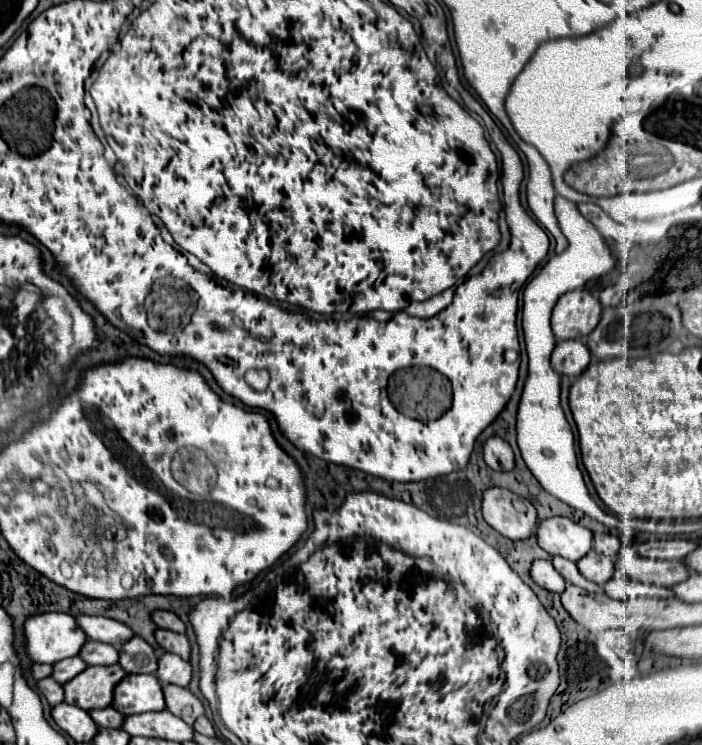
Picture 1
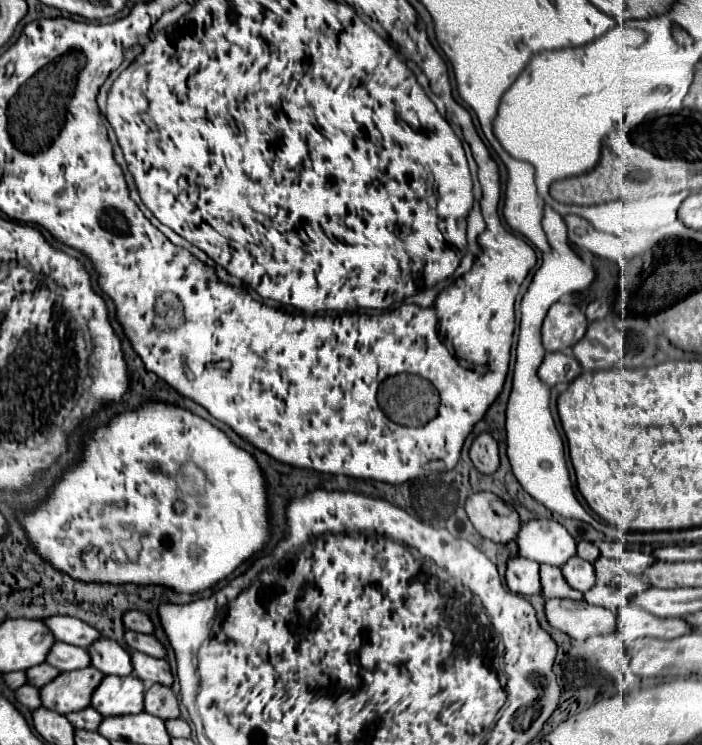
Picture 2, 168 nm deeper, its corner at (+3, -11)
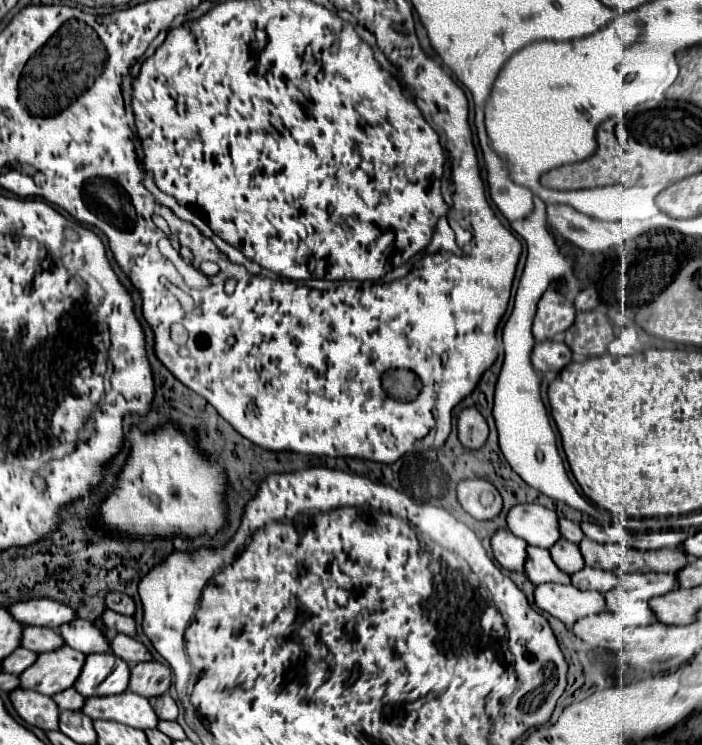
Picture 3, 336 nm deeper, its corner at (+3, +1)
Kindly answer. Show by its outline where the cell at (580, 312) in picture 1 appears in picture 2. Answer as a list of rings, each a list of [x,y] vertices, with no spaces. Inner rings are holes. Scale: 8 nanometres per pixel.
[[[556,302],[548,310],[542,326],[542,342],[546,352],[560,352],[568,346],[574,346],[578,340],[582,340],[586,328],[586,314],[578,306]]]

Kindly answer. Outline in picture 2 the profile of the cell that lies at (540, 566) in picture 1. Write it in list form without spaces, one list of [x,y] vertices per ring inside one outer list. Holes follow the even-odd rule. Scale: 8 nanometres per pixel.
[[[516,556],[508,562],[506,570],[506,584],[512,592],[522,596],[534,596],[540,594],[540,576],[538,576],[538,564],[532,560],[526,560],[522,556]]]

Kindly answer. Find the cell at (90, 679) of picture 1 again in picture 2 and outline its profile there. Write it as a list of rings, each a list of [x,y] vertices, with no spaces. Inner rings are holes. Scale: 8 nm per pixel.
[[[94,666],[82,668],[78,672],[62,672],[56,680],[42,686],[42,706],[58,714],[80,712],[90,706],[92,694],[102,678],[102,672],[98,672]]]

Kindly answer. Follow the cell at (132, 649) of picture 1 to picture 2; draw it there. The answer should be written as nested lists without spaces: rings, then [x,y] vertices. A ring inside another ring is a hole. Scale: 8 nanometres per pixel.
[[[100,638],[88,648],[92,656],[92,666],[106,676],[130,676],[134,666],[130,664],[130,652],[110,638]]]

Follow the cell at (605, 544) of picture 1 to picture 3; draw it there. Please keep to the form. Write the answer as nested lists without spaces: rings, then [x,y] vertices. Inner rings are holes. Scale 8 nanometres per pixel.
[[[560,518],[560,524],[558,524],[558,528],[560,528],[560,534],[562,534],[562,536],[564,536],[568,542],[574,542],[574,544],[578,544],[578,540],[582,540],[582,538],[584,538],[584,534],[582,534],[580,526],[578,526],[578,524],[574,524],[572,520]]]

